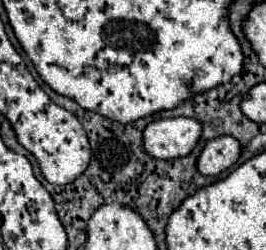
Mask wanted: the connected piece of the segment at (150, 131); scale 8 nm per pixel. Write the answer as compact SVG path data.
M191 117L155 119L143 129L143 145L155 159L175 159L189 155L199 135L201 125Z

